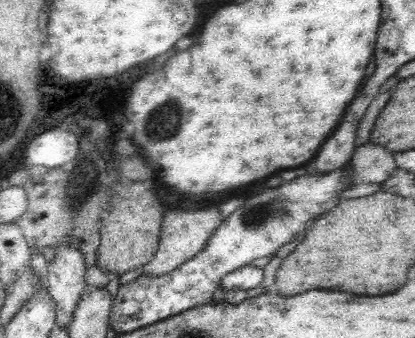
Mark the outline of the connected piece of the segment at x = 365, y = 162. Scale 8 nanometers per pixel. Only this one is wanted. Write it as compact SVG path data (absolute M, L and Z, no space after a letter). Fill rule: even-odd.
M373 142L357 146L349 162L357 181L365 183L385 182L396 167L393 152Z

